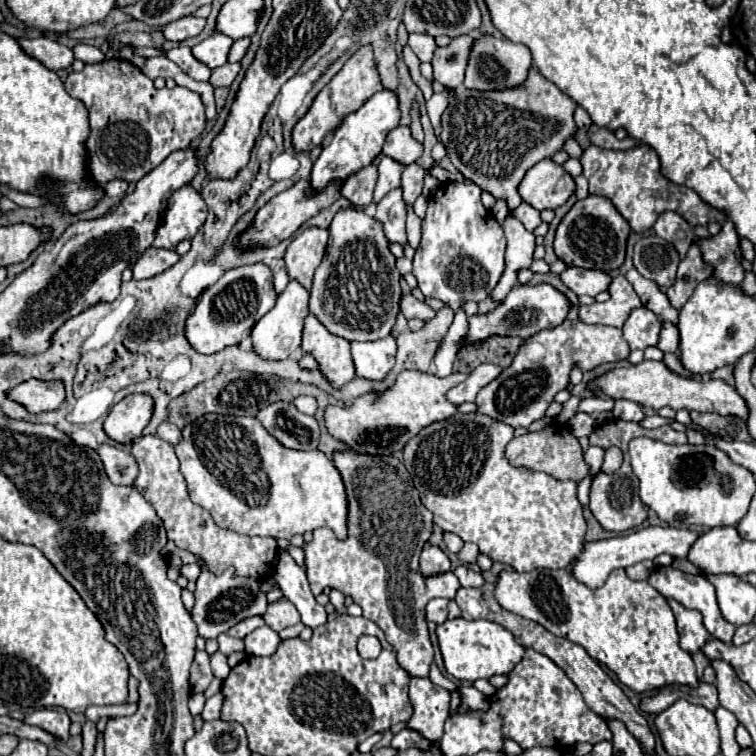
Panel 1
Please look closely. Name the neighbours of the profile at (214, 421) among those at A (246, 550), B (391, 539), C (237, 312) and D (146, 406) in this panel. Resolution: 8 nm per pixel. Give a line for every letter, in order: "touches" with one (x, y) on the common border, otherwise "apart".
A: touches (207, 510)
B: touches (346, 505)
C: apart
D: apart

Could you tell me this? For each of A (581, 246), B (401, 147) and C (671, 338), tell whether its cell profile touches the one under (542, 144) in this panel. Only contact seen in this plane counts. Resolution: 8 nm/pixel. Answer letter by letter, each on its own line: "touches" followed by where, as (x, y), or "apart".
A: apart
B: apart
C: apart

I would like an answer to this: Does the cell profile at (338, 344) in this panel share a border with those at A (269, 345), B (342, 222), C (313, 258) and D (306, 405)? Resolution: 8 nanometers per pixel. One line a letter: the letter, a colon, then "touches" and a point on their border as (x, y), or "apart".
A: touches (302, 331)
B: touches (327, 328)
C: apart
D: apart

